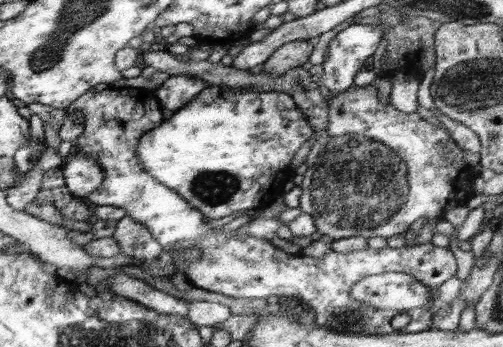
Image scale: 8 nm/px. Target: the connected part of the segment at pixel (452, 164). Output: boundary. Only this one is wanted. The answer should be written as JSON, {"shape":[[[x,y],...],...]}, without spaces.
{"shape":[[[370,84],[366,87],[356,87],[354,85],[348,87],[334,98],[329,100],[329,124],[325,131],[321,131],[316,136],[316,141],[308,153],[306,166],[308,169],[304,174],[304,179],[301,184],[303,195],[300,198],[300,209],[304,213],[310,214],[315,221],[317,232],[321,235],[328,235],[332,240],[344,239],[344,237],[392,237],[399,233],[406,232],[412,222],[420,217],[424,217],[425,221],[429,219],[437,219],[438,221],[444,218],[444,214],[454,207],[466,205],[466,201],[474,195],[472,189],[473,169],[464,162],[466,152],[458,147],[458,144],[450,137],[450,134],[438,125],[422,118],[418,112],[404,113],[396,109],[390,103],[390,100],[382,100],[378,96],[376,86]]]}

